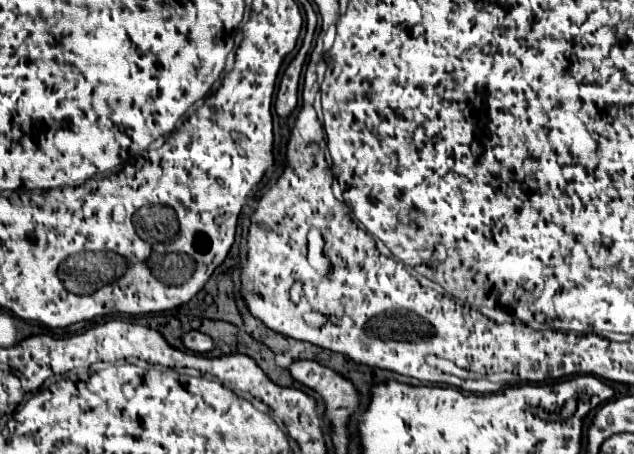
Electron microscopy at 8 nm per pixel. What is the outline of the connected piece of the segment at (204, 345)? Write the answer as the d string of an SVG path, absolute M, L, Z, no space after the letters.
M188 332L182 336L182 342L188 350L194 350L194 352L208 352L208 350L214 350L216 346L216 342L202 332Z

